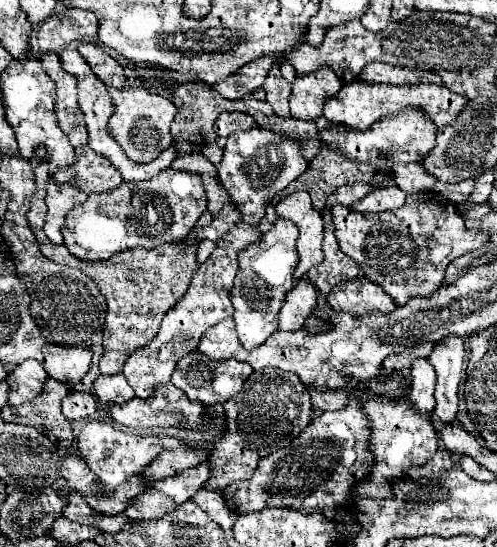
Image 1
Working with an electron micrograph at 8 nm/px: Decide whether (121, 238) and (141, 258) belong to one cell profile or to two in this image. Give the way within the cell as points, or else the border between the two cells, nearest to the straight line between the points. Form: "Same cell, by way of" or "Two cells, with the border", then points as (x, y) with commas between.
Two cells, with the border (74, 256), (81, 261), (102, 261), (110, 259), (113, 255), (127, 249), (137, 247), (154, 249), (165, 245), (165, 243), (184, 242)

